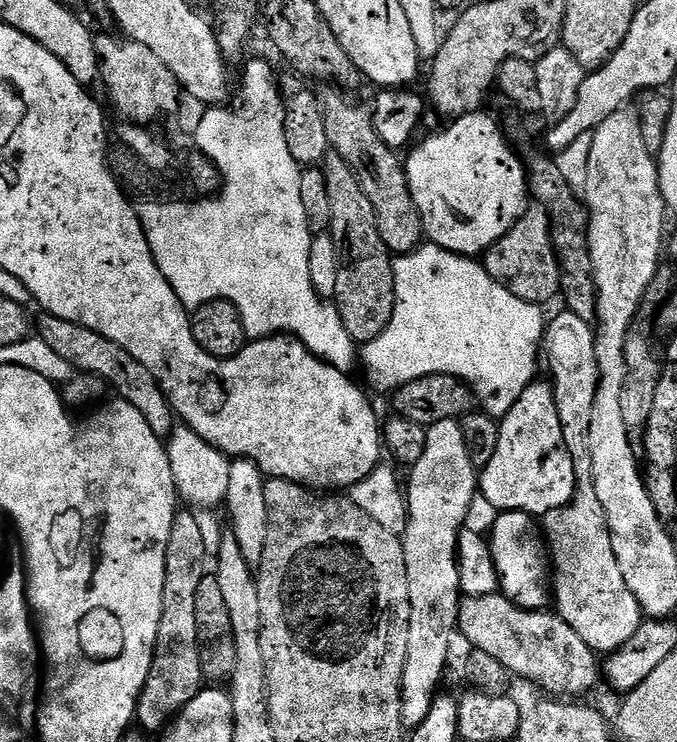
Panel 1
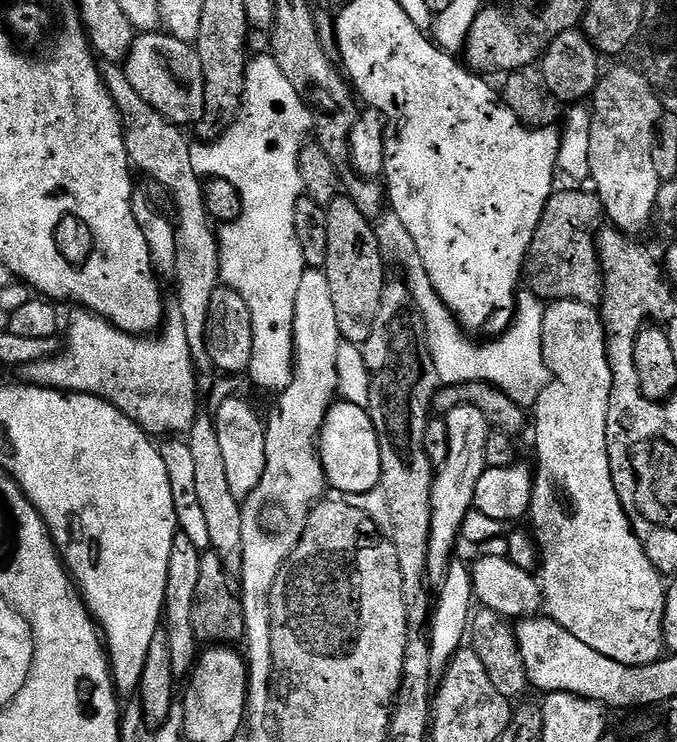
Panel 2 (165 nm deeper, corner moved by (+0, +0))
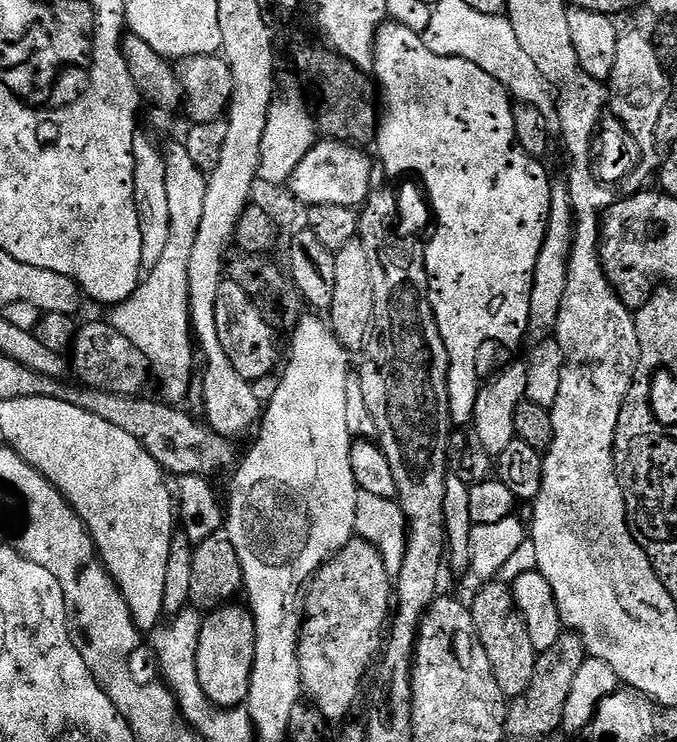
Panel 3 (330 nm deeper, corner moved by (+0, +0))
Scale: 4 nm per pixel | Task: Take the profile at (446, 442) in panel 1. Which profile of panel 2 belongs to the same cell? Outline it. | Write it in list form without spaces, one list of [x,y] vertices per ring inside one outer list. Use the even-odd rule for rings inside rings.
[[[458,406],[454,410],[450,410],[443,417],[446,422],[446,430],[450,434],[450,454],[446,454],[446,462],[441,468],[435,469],[434,487],[432,490],[432,517],[430,518],[430,542],[428,543],[428,575],[427,579],[432,582],[443,580],[444,575],[448,573],[448,567],[452,564],[456,548],[456,540],[461,539],[460,527],[466,518],[466,514],[473,511],[474,504],[472,499],[477,499],[478,485],[483,481],[484,473],[488,468],[486,462],[486,442],[488,441],[488,433],[490,425],[486,414],[482,414],[482,410],[478,410],[478,406]]]

